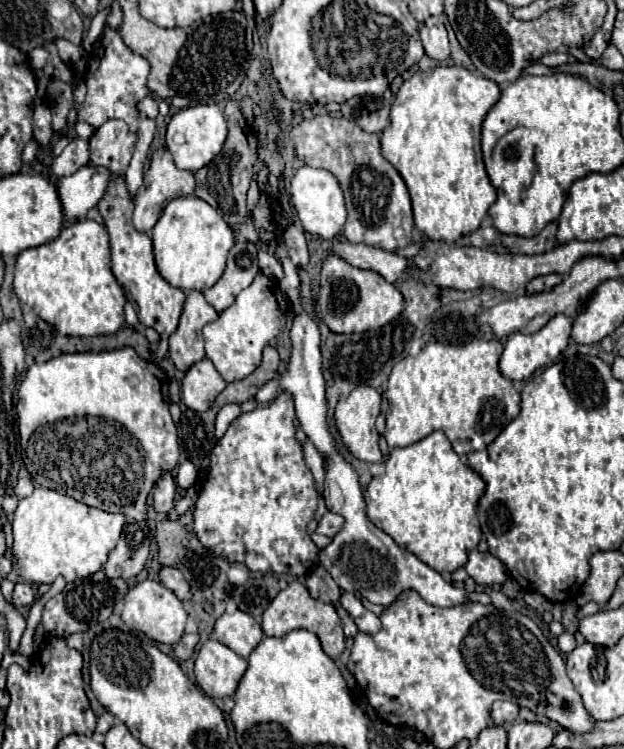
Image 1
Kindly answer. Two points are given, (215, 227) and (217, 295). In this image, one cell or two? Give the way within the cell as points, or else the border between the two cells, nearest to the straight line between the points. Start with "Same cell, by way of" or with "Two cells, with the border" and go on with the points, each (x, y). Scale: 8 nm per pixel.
Two cells, with the border (203, 291), (212, 288), (222, 277), (227, 266), (228, 254), (237, 238)

